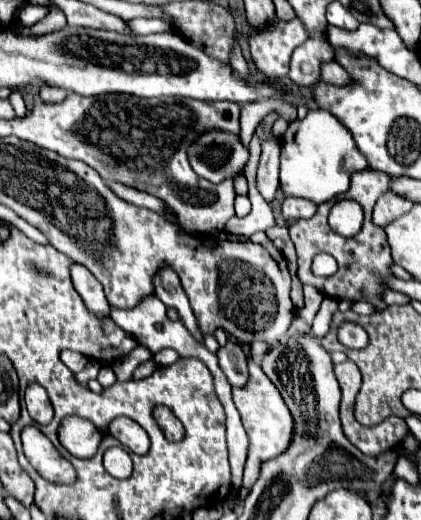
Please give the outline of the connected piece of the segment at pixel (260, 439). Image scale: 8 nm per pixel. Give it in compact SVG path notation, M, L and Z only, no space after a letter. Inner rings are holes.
M248 358L248 382L244 386L234 386L232 388L232 398L234 404L240 412L244 430L248 434L250 446L248 446L248 458L246 458L246 466L244 466L244 480L242 480L242 488L250 490L252 484L258 478L260 472L260 464L264 460L268 460L270 456L280 456L284 454L294 438L294 418L286 406L286 402L282 400L280 392L276 390L276 386L270 382L270 378L262 372L262 368Z

